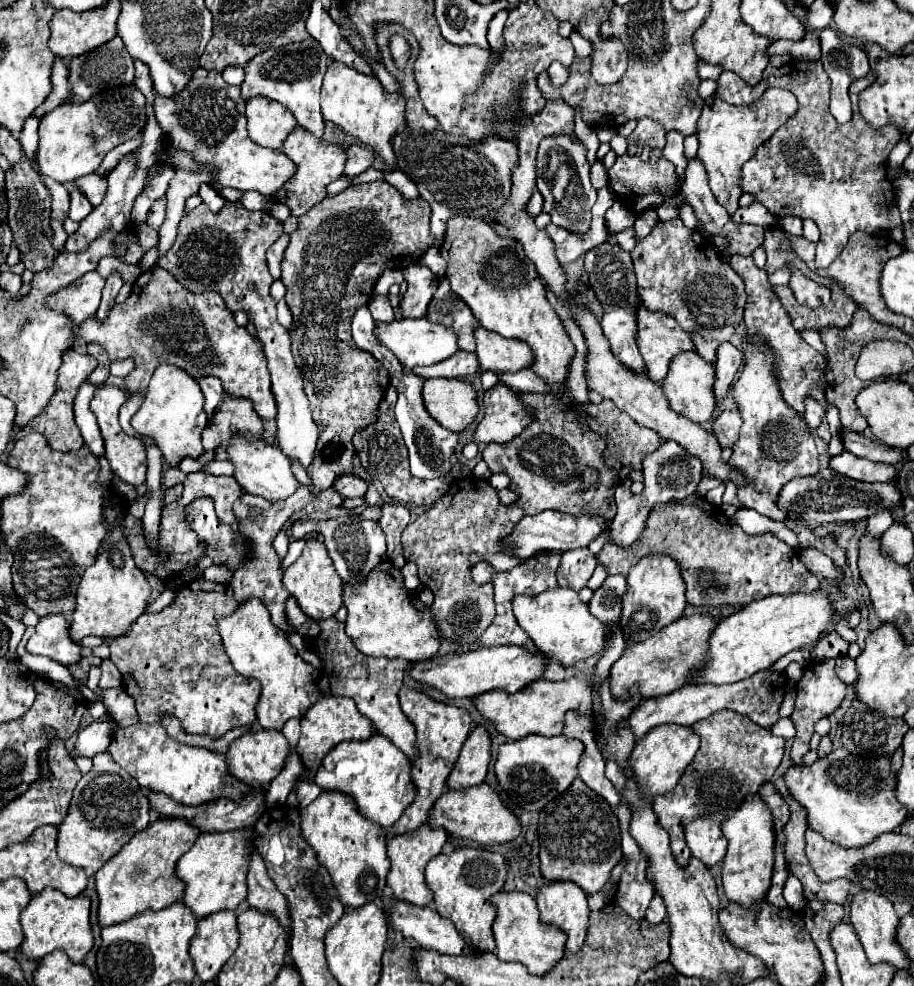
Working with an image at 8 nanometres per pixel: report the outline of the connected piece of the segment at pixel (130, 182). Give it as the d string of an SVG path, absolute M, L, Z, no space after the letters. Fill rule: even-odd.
M151 109L149 113L149 123L143 131L143 147L137 149L135 153L129 153L121 159L121 163L107 175L107 181L109 181L109 189L107 189L107 195L103 199L103 203L99 207L95 207L91 211L89 217L85 217L81 223L79 223L79 229L69 235L67 243L65 243L65 251L85 251L85 247L89 247L89 243L101 235L101 229L109 227L109 229L115 229L115 231L123 231L127 227L127 223L131 221L131 209L133 209L133 201L137 199L137 195L143 191L143 181L145 181L145 175L147 175L147 169L151 165L155 165L159 161L159 151L161 151L161 145L165 141L165 135L161 131L161 125L157 123L155 119L155 113Z

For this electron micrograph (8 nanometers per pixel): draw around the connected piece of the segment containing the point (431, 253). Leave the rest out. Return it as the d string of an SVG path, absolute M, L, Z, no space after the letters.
M431 247L431 249L419 259L419 263L421 263L421 265L427 265L437 277L443 277L443 275L445 275L447 263L445 263L445 259L441 257L439 249L435 249L435 247Z

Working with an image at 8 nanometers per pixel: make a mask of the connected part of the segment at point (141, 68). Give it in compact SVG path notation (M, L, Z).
M135 63L135 85L137 85L137 89L145 95L145 99L147 99L147 107L149 105L153 105L153 99L155 99L155 89L153 89L153 83L151 83L151 75L149 75L149 69L145 67L145 63Z

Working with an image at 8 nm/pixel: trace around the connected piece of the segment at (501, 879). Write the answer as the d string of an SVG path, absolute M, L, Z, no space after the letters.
M455 847L451 853L439 853L425 867L427 885L435 893L433 901L437 913L445 919L451 919L457 931L465 935L469 945L481 953L495 951L495 937L491 927L497 917L497 911L491 905L491 897L503 891L507 871L509 871L507 857L479 847Z

